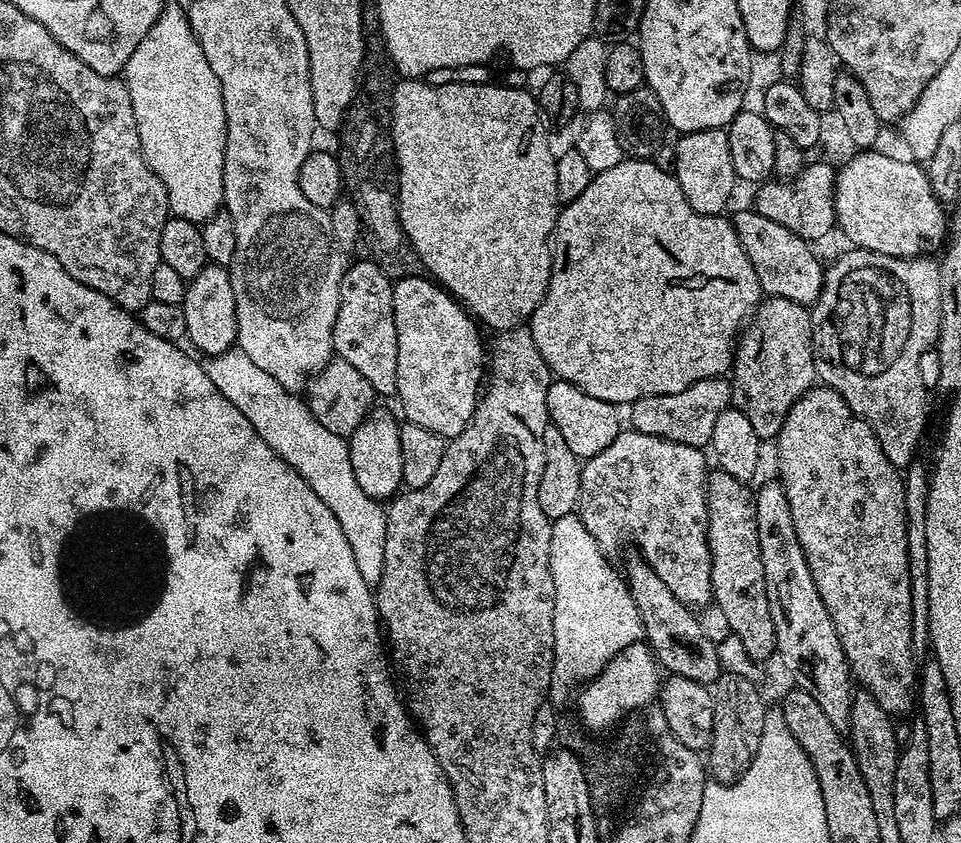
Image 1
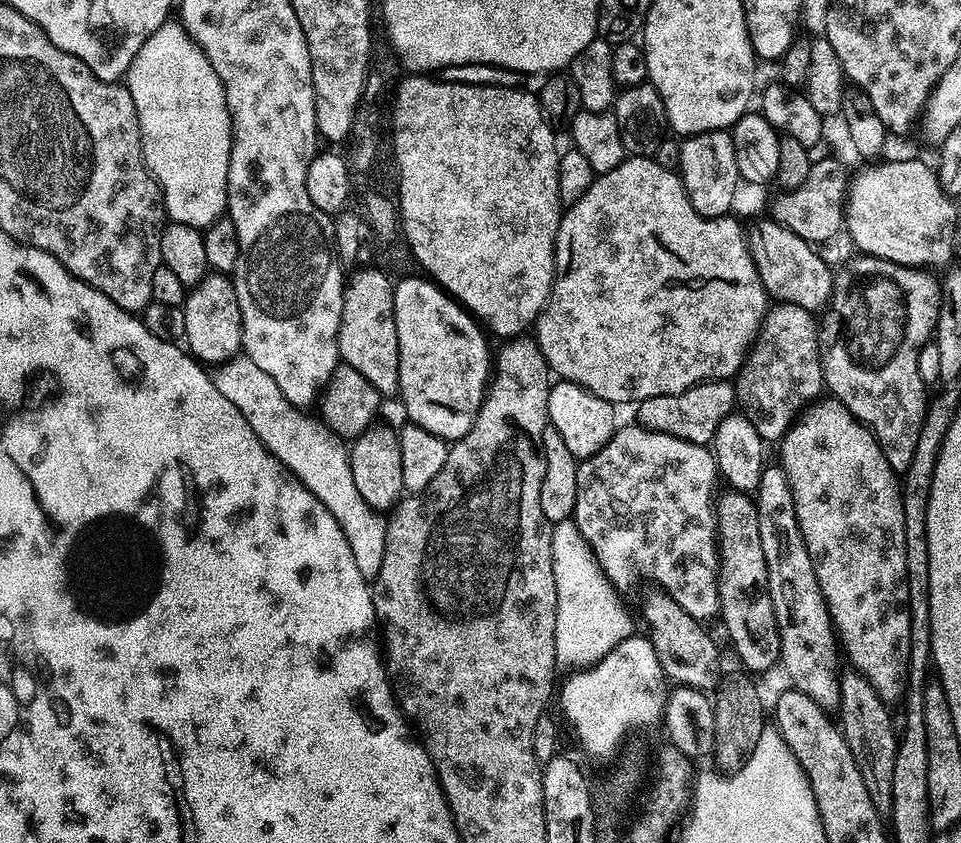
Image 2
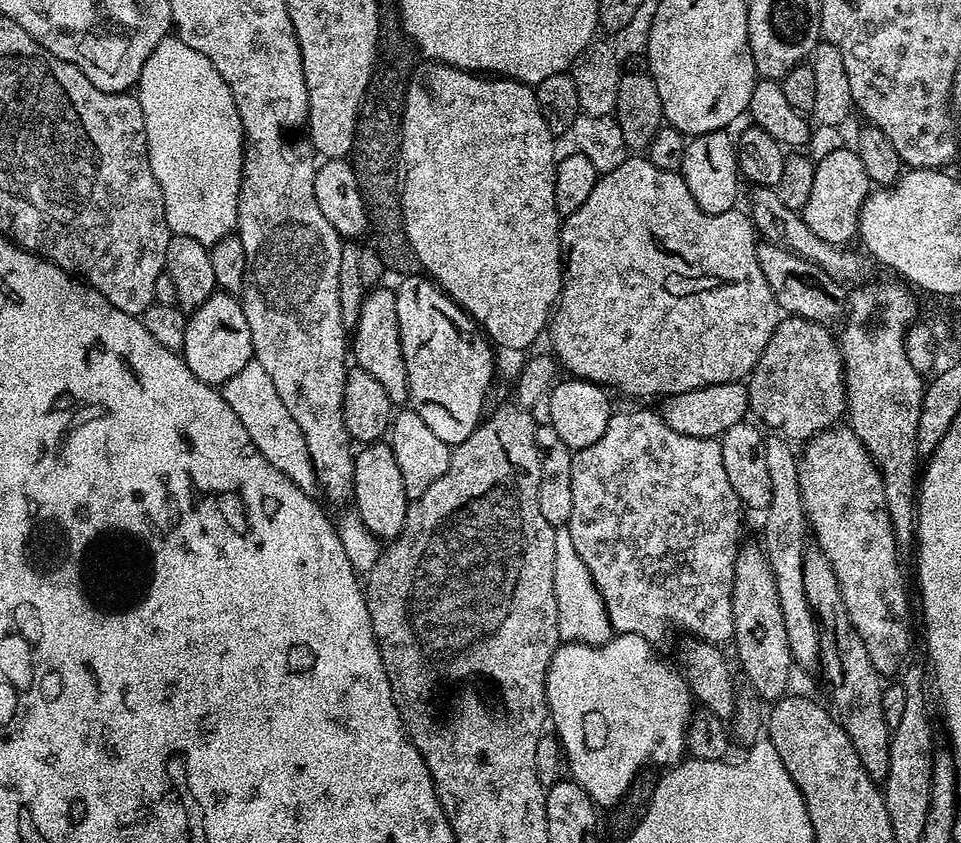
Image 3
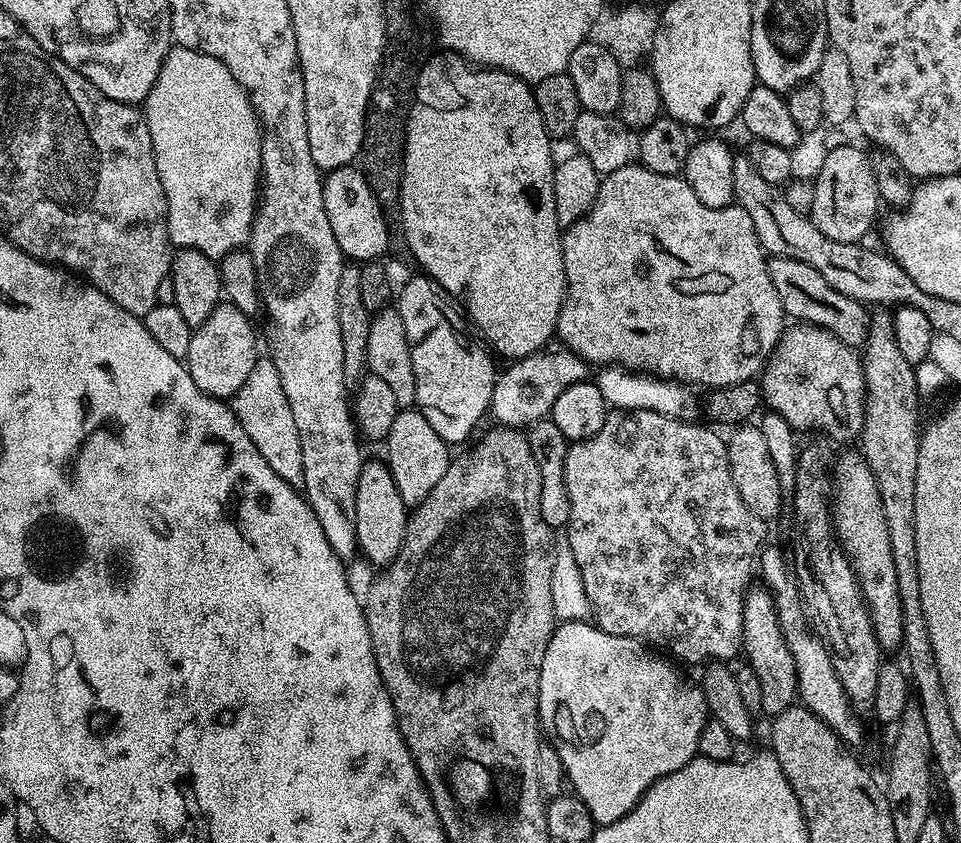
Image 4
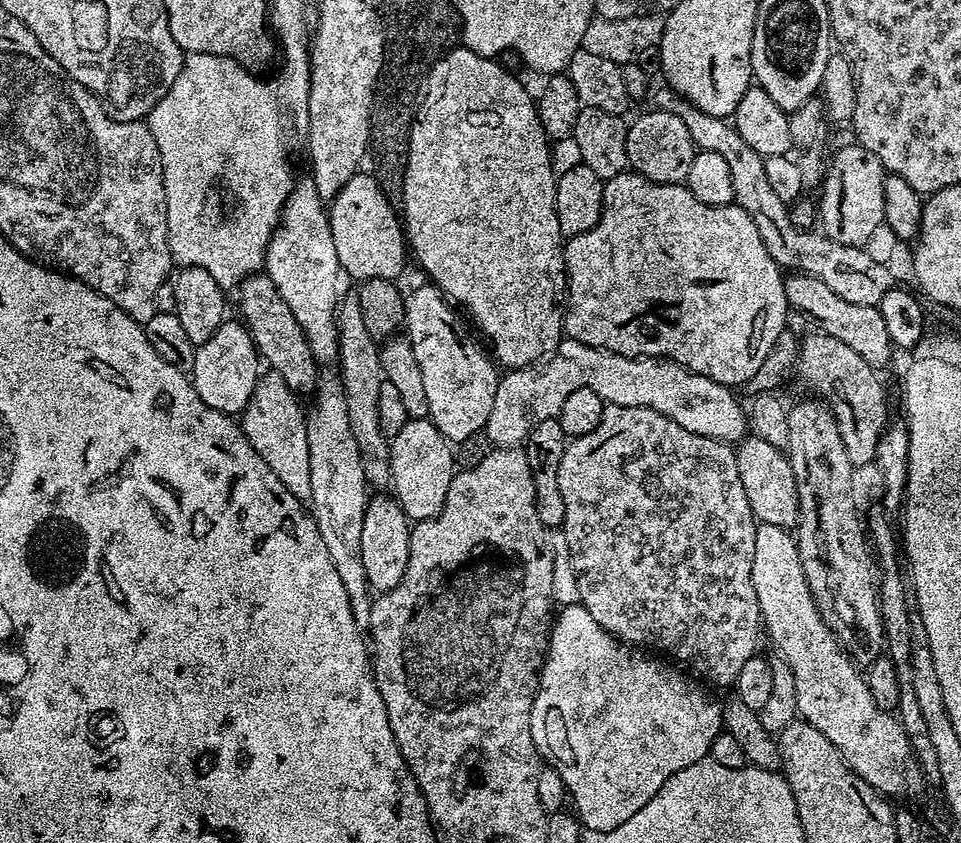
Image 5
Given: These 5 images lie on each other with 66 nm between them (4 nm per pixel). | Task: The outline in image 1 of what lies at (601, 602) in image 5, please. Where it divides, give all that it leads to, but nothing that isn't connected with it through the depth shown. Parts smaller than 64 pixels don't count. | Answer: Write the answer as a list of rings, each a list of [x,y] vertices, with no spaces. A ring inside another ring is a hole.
[[[621,430],[618,438],[589,460],[583,461],[580,473],[580,521],[590,530],[600,547],[611,550],[619,542],[616,532],[628,532],[628,536],[640,547],[639,555],[651,566],[662,582],[666,582],[673,594],[688,608],[700,610],[713,603],[712,559],[708,549],[708,494],[706,491],[705,453],[698,448],[676,444],[635,430]]]

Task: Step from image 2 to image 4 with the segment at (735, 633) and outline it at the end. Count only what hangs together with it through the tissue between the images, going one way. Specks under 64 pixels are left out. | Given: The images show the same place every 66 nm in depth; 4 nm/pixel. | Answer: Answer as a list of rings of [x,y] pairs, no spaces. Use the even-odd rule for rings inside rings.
[[[763,586],[749,587],[744,595],[742,606],[742,634],[744,647],[742,656],[747,667],[752,668],[761,683],[761,706],[759,711],[768,718],[782,714],[782,710],[793,707],[798,700],[796,686],[796,667],[794,654],[790,654],[786,638],[782,634],[782,626],[778,622],[776,603],[772,593]]]

